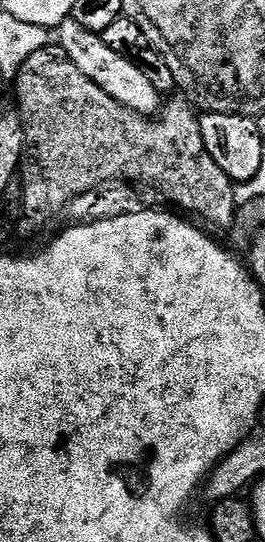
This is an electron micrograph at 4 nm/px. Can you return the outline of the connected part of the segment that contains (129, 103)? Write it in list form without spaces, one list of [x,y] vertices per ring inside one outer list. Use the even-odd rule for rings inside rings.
[[[70,17],[64,19],[61,26],[56,28],[55,39],[56,42],[57,39],[61,42],[60,50],[65,58],[73,62],[75,69],[79,69],[83,77],[91,77],[91,81],[95,81],[95,85],[99,85],[103,93],[107,93],[112,99],[139,115],[153,117],[160,112],[163,106],[162,92],[157,91],[155,85],[151,85],[151,81],[143,77],[143,73],[139,73],[134,63],[108,47],[98,32],[83,29]]]

